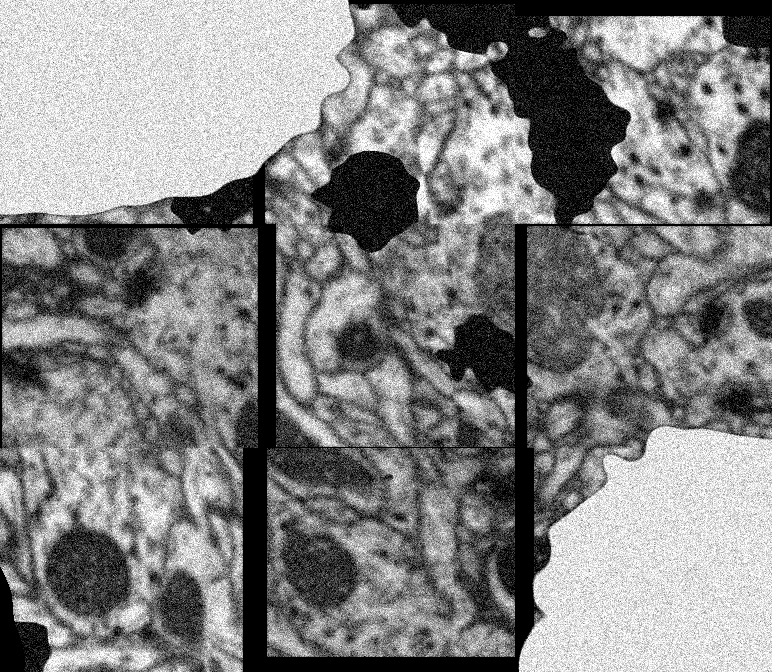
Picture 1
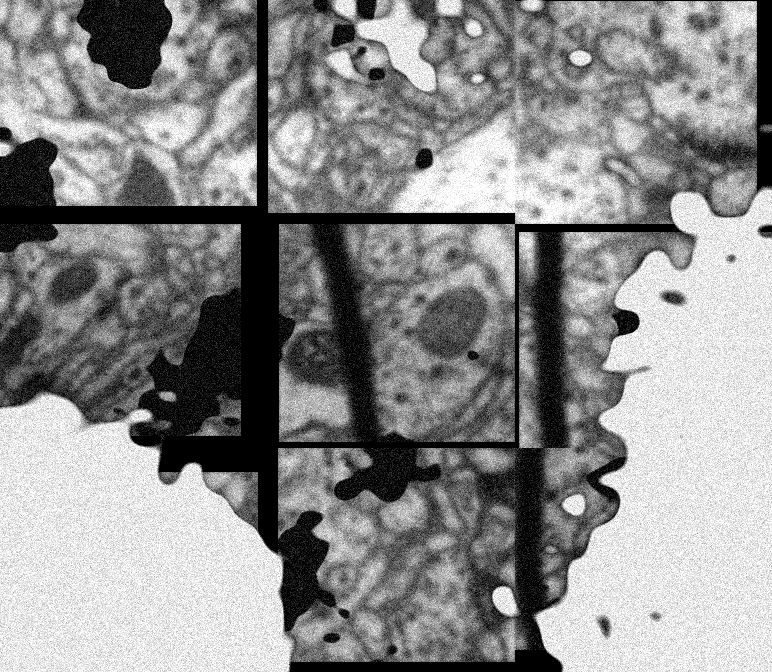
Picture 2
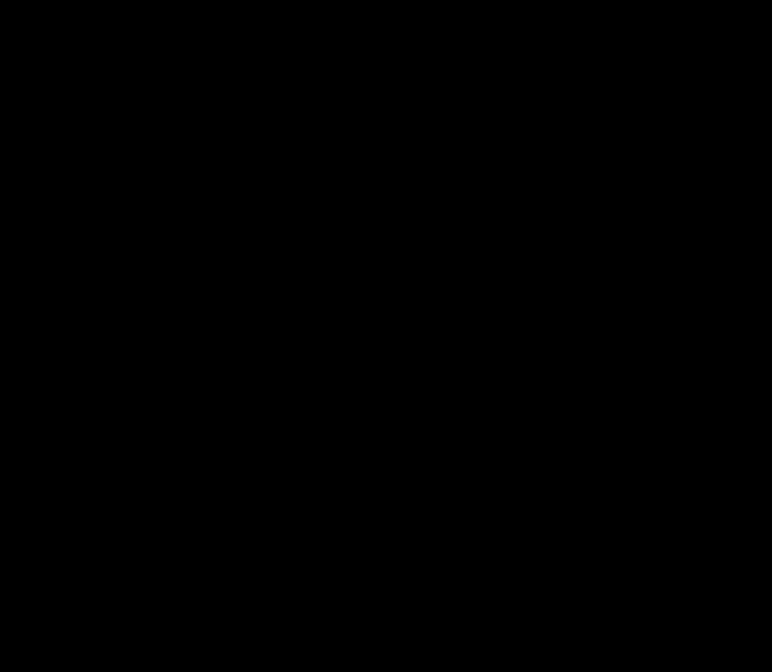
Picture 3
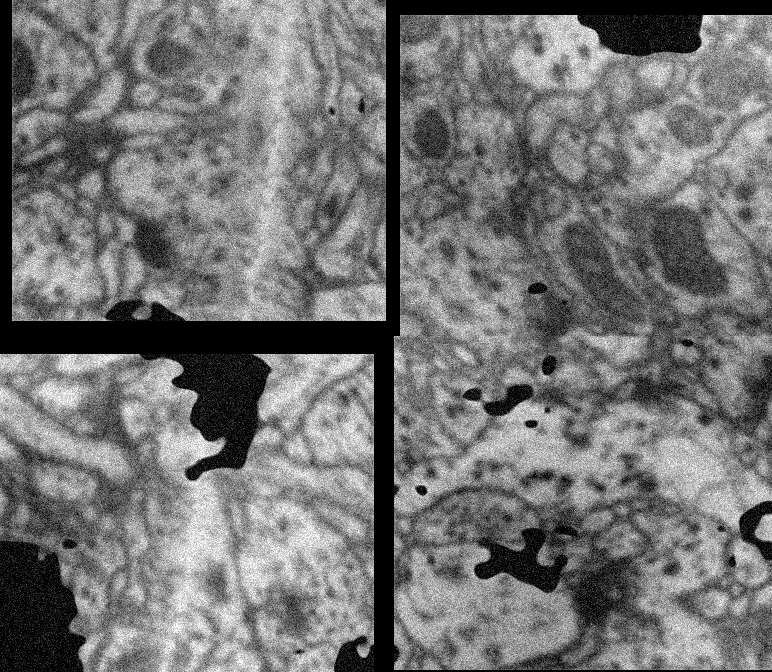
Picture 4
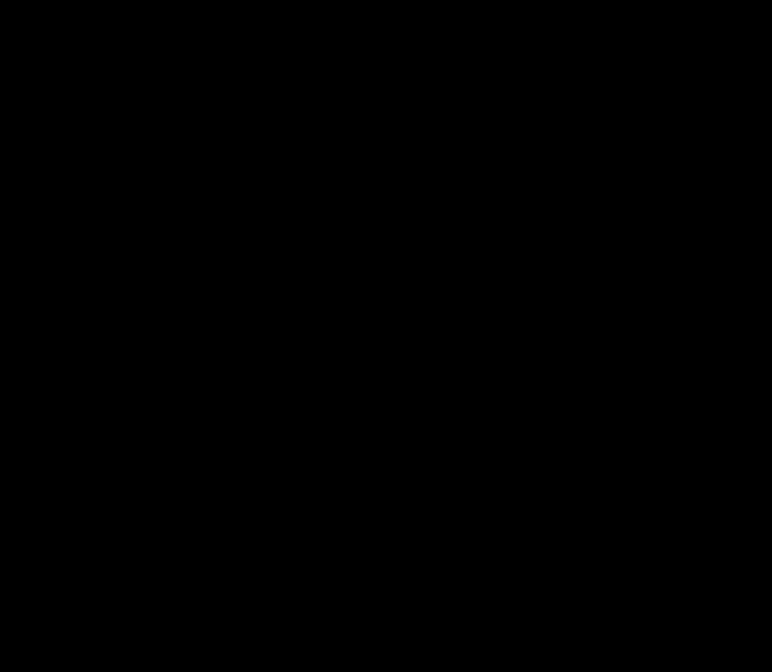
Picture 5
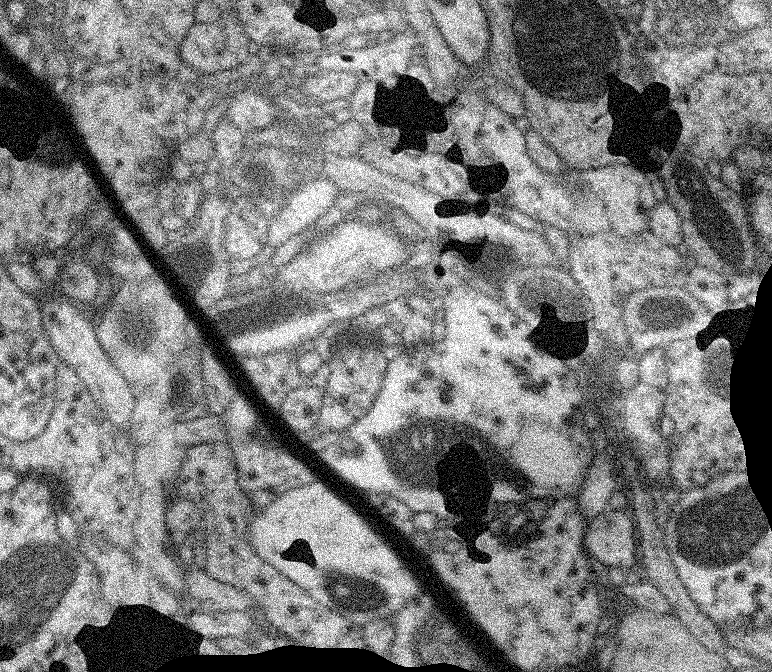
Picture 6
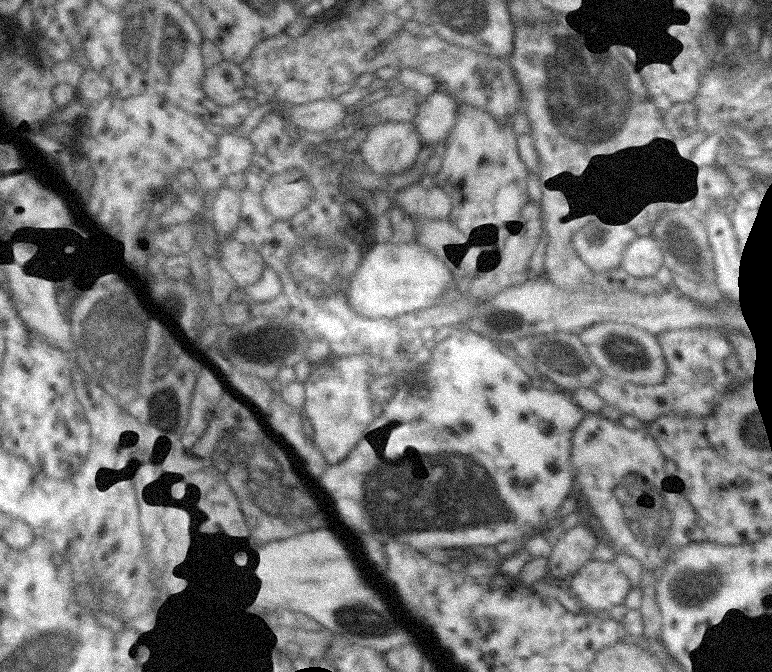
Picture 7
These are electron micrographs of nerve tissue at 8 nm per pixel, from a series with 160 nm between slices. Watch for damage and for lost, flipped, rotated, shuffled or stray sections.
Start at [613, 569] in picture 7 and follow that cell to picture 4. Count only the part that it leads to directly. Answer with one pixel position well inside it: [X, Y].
[751, 569]

